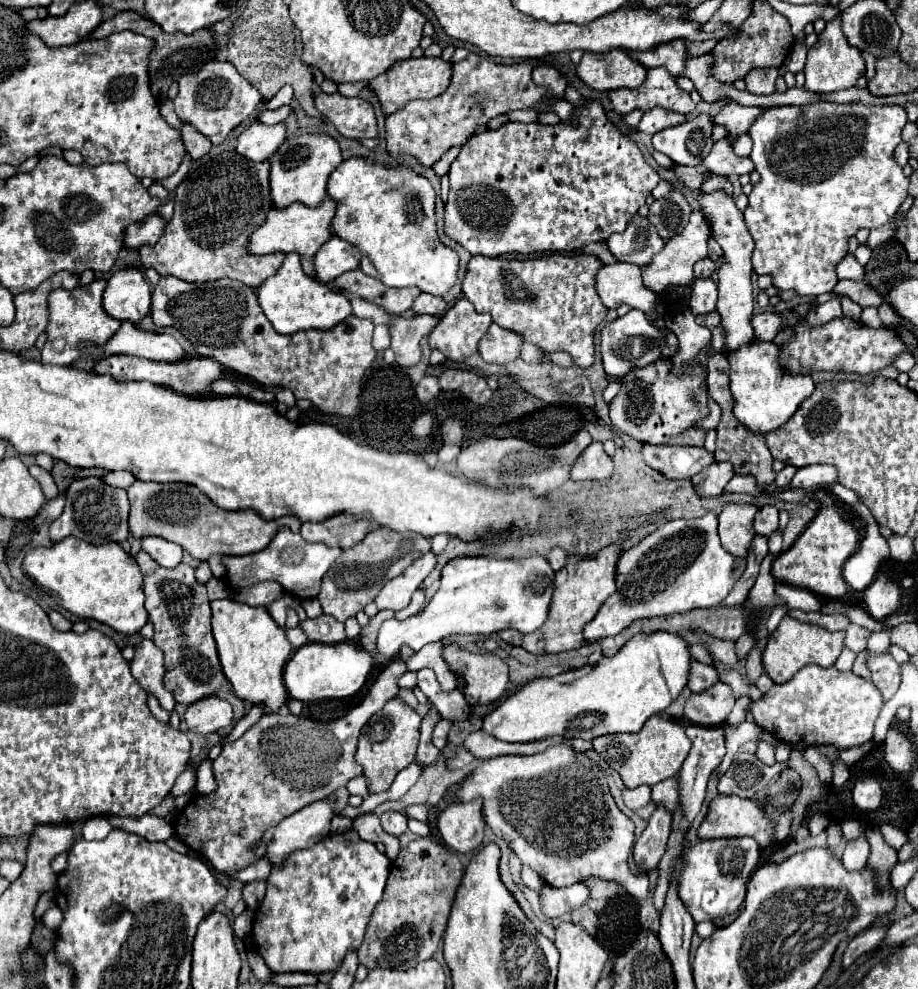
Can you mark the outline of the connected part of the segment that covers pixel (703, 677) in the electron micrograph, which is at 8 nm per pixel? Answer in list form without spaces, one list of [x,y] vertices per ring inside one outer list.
[[[691,660],[689,664],[689,690],[691,692],[703,692],[707,688],[711,688],[713,684],[717,684],[719,678],[717,678],[717,670],[707,666],[707,664],[701,664],[697,660]]]

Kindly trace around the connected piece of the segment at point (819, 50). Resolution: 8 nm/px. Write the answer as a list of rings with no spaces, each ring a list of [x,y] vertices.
[[[835,18],[833,22],[827,22],[827,28],[819,34],[817,42],[807,54],[803,88],[809,92],[837,92],[855,86],[857,78],[863,72],[865,72],[865,60],[861,58],[861,52],[855,46],[849,46],[849,42],[841,32],[841,18]]]

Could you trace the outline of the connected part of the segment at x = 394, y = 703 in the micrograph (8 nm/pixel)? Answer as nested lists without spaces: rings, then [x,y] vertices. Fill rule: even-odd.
[[[401,698],[389,700],[383,706],[383,710],[373,714],[373,718],[369,718],[369,722],[363,726],[355,760],[363,768],[363,776],[367,778],[367,788],[371,794],[389,790],[395,776],[415,762],[419,746],[419,726],[421,726],[419,714],[413,712]]]

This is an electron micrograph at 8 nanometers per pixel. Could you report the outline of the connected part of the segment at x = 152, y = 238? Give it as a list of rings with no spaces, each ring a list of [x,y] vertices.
[[[151,214],[143,222],[129,224],[129,230],[125,230],[123,246],[129,250],[139,250],[141,246],[147,246],[147,244],[153,246],[161,238],[163,228],[165,228],[165,220],[159,218],[157,214]]]

